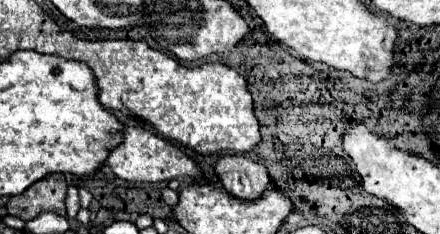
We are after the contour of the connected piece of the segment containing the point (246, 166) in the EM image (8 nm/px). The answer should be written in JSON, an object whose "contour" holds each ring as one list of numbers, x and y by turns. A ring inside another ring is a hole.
{"contour":[[221,156,215,166,225,190,241,200,257,200,271,186,267,168,245,156]]}

